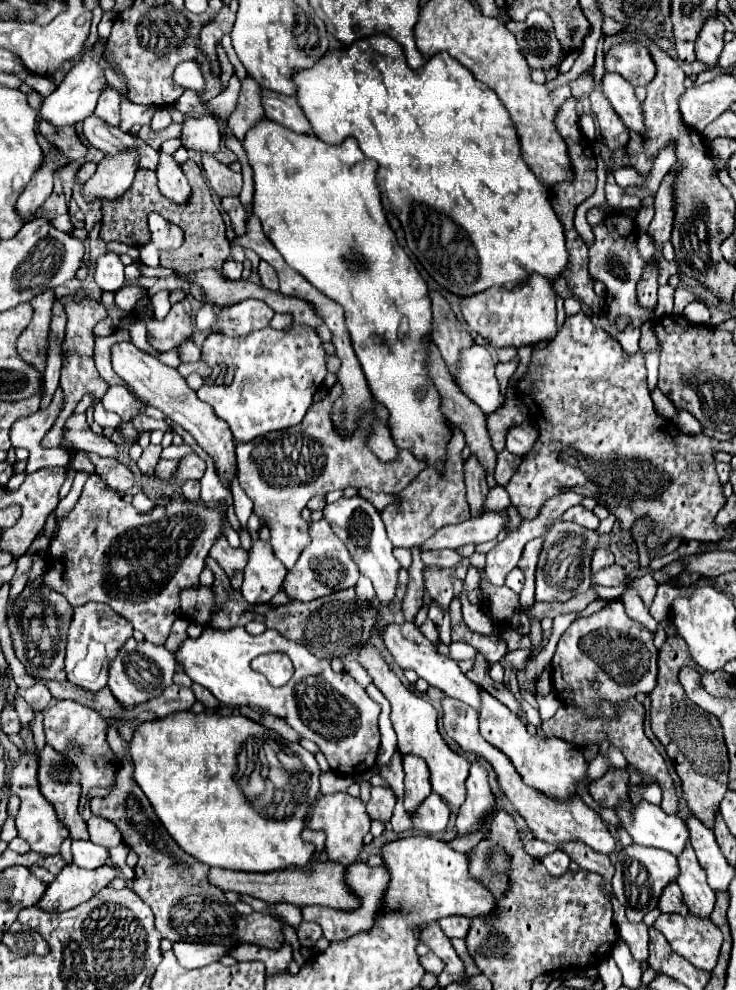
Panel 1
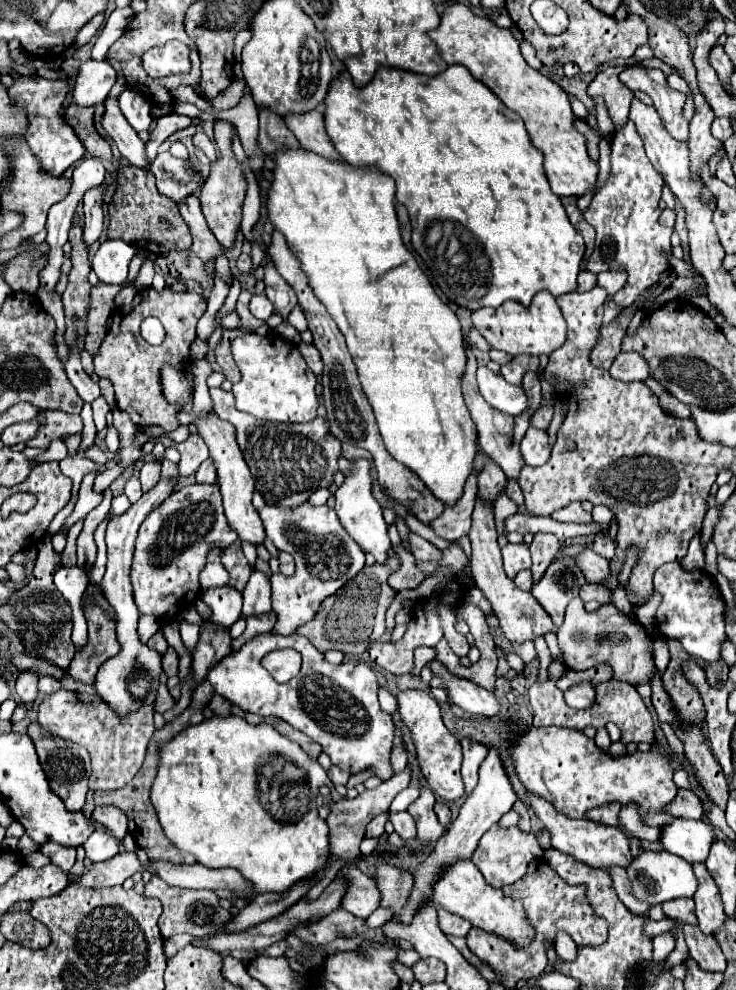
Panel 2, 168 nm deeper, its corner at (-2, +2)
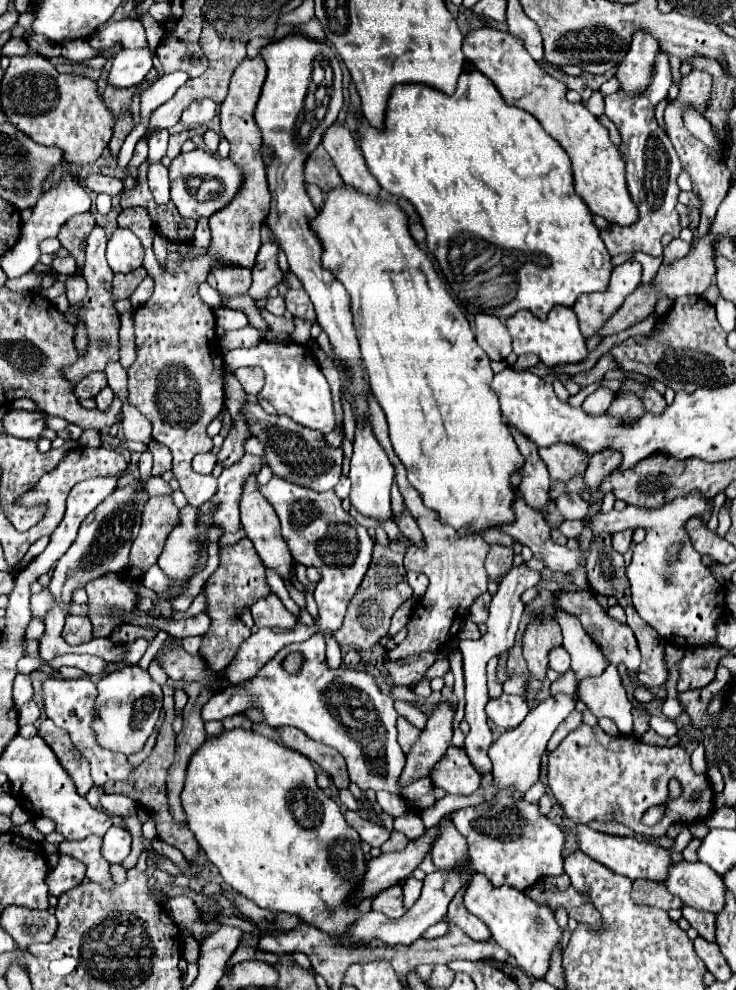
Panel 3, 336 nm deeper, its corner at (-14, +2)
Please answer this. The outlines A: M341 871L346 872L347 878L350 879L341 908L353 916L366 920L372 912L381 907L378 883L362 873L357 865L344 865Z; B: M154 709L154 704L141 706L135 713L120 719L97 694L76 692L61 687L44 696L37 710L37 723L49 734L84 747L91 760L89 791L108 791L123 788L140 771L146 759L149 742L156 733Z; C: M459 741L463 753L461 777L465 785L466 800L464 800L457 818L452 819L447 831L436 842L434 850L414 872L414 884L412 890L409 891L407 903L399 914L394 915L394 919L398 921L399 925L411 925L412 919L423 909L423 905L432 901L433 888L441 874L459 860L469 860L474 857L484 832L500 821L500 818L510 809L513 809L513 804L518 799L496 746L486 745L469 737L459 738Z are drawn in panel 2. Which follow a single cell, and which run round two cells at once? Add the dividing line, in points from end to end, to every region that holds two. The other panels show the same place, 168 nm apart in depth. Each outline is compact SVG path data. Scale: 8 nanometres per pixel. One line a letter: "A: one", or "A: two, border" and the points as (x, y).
A: one
B: one
C: two, border (489, 745), (487, 753), (478, 766), (476, 785), (466, 795)

